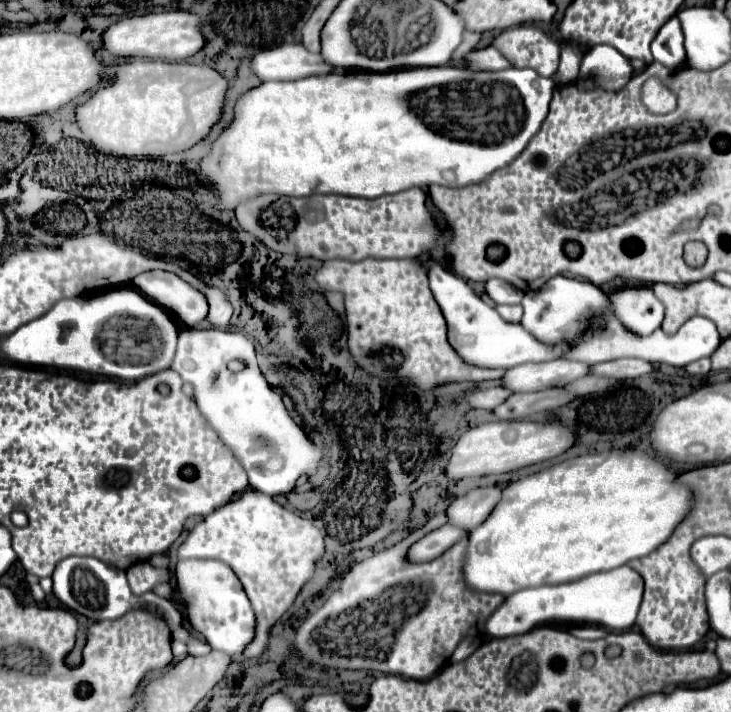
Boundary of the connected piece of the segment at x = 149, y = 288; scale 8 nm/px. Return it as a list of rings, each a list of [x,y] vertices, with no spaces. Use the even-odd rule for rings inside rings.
[[[151,270],[139,274],[133,284],[147,300],[151,300],[151,304],[161,304],[163,308],[171,310],[181,324],[189,328],[199,328],[205,324],[209,310],[207,298],[177,274]]]

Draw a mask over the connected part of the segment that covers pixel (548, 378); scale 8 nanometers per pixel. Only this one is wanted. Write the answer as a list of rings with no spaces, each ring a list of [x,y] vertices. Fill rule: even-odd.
[[[557,358],[551,362],[515,366],[501,380],[503,380],[503,386],[513,392],[535,392],[535,390],[545,390],[553,386],[565,386],[587,374],[591,374],[589,364]]]

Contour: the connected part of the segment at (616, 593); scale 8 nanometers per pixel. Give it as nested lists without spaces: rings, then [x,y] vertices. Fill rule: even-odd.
[[[619,566],[615,570],[591,574],[587,578],[559,584],[559,586],[535,586],[511,594],[501,608],[487,620],[487,636],[507,638],[525,634],[531,628],[547,622],[577,622],[597,624],[611,630],[627,630],[635,624],[637,610],[643,598],[643,578],[631,566]]]

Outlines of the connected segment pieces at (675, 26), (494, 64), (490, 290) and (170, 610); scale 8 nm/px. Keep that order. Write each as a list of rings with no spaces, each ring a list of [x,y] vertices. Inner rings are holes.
[[[673,16],[663,24],[655,40],[651,42],[653,58],[669,68],[679,68],[685,64],[685,48],[683,48],[683,32],[679,20]]]
[[[483,48],[483,50],[473,50],[467,54],[467,68],[475,68],[475,70],[505,70],[511,68],[511,64],[507,64],[507,60],[503,56],[499,56],[499,52],[495,48]]]
[[[491,278],[485,282],[485,292],[495,304],[519,304],[523,298],[523,290],[507,284],[501,278]]]
[[[69,556],[65,560],[61,560],[53,572],[53,594],[71,610],[93,618],[93,620],[115,620],[121,618],[123,614],[127,614],[129,610],[137,610],[137,608],[147,608],[151,612],[159,612],[169,624],[171,630],[175,630],[181,622],[183,622],[183,614],[177,608],[177,604],[169,602],[169,600],[159,600],[159,596],[155,596],[153,592],[147,592],[143,596],[135,596],[129,590],[125,572],[105,564],[97,558],[91,556]]]

